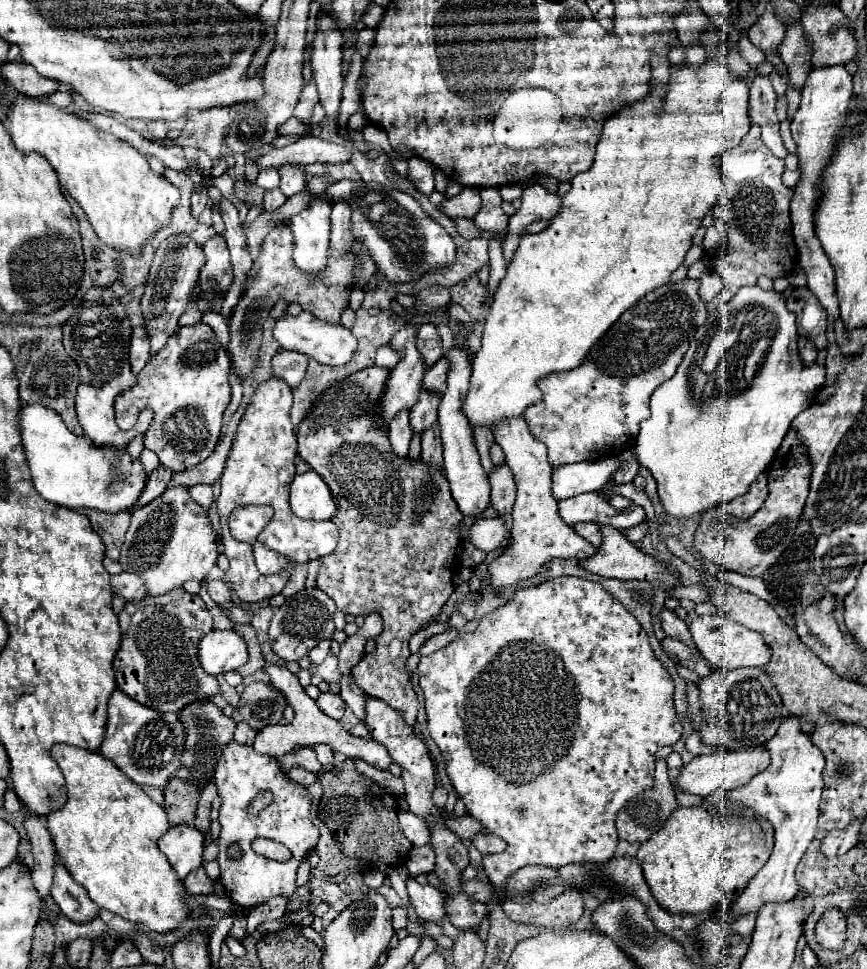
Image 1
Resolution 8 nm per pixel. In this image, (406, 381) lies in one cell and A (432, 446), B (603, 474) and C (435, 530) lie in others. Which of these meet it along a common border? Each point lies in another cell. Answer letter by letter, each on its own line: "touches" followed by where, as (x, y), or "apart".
A: apart
B: apart
C: touches (381, 400)

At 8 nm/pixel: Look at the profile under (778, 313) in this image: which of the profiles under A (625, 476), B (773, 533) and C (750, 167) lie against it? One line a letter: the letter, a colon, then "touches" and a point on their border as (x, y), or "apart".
A: touches (635, 458)
B: touches (777, 448)
C: touches (744, 286)

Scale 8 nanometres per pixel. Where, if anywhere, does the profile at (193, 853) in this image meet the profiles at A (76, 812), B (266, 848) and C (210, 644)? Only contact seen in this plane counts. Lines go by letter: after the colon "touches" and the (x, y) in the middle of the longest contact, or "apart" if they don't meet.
A: touches (166, 857)
B: apart
C: apart

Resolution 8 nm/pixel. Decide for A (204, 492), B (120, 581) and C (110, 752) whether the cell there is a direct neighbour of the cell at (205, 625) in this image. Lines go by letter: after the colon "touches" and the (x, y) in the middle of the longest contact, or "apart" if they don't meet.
A: apart
B: touches (137, 599)
C: touches (143, 703)

